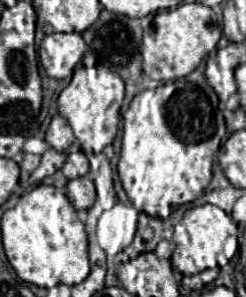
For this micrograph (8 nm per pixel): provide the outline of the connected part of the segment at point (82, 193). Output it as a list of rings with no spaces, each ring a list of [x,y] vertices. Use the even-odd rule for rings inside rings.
[[[88,176],[70,180],[70,182],[66,184],[66,196],[68,196],[68,200],[72,202],[72,206],[74,206],[76,210],[82,210],[82,208],[88,210],[88,208],[96,202],[94,182],[92,182]]]

